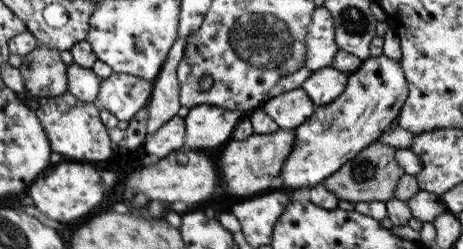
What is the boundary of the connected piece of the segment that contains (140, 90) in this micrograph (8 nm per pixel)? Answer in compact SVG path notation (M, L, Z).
M113 72L111 77L101 80L101 89L97 93L95 103L100 108L110 111L118 121L128 121L151 99L153 84L143 78L128 75L128 73Z

